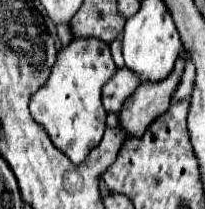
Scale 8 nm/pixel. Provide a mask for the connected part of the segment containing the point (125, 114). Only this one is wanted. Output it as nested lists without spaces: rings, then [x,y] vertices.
[[[178,58],[170,78],[166,82],[140,82],[136,92],[124,102],[120,110],[120,126],[126,128],[128,136],[142,136],[154,118],[164,114],[172,102],[172,94],[178,88],[178,78],[182,78],[184,58]]]

